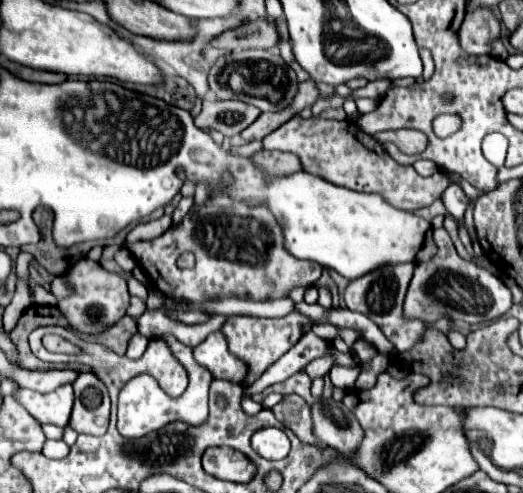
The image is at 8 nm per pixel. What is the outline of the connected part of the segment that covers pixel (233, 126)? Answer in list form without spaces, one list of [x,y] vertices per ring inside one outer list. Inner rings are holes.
[[[202,100],[202,112],[196,116],[196,126],[204,130],[218,130],[224,136],[236,136],[248,128],[260,110],[240,100]]]

